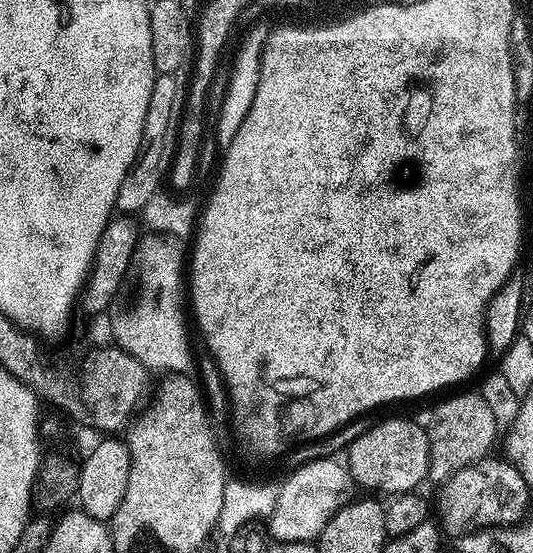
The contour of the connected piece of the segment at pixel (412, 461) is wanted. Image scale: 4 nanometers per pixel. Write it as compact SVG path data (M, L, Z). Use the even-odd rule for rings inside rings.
M382 419L375 427L362 431L350 443L350 448L344 454L344 462L350 468L350 476L359 488L367 487L367 492L383 491L386 497L402 495L405 491L421 488L421 483L427 482L429 473L429 437L427 428L410 419Z

